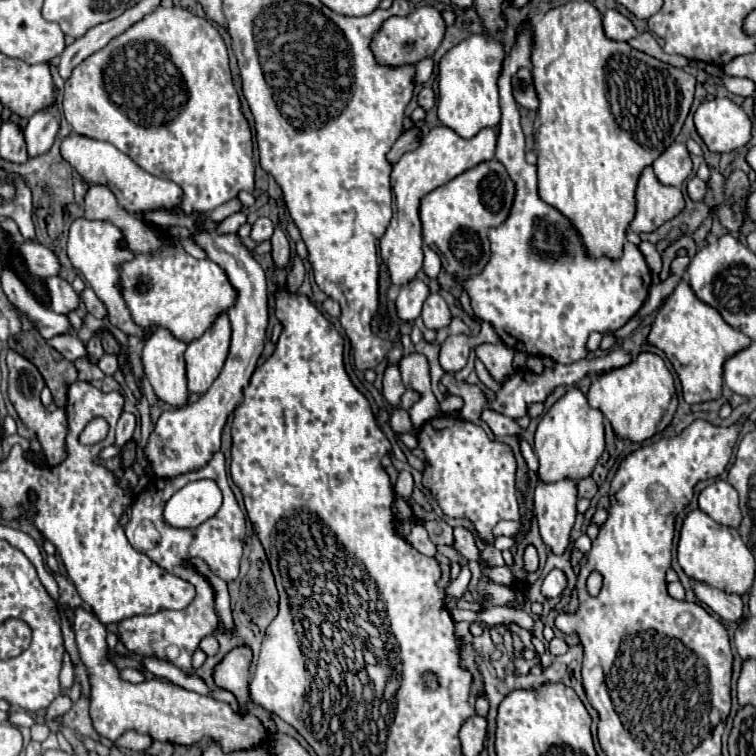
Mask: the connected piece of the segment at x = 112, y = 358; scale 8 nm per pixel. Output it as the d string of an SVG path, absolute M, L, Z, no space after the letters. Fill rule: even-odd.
M105 354L99 364L97 364L107 376L113 376L117 370L119 370L119 362L117 362L117 356L115 354Z

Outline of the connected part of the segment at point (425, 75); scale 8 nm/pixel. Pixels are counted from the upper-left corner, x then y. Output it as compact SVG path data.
M423 58L419 64L417 64L417 74L415 74L415 82L417 84L423 84L431 78L431 72L435 68L435 62L433 58Z

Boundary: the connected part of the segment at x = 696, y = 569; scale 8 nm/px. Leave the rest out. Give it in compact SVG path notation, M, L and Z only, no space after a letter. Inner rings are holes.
M693 510L685 518L677 544L677 558L679 566L691 580L705 582L707 586L719 588L727 594L745 594L753 586L755 558L749 548L741 542L739 532L735 528L717 524L701 510Z

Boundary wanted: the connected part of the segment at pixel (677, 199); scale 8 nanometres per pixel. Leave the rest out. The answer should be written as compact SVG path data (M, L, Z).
M645 168L641 172L637 184L637 214L631 222L633 232L655 232L661 224L673 220L685 208L685 198L679 188L663 186L653 168Z

